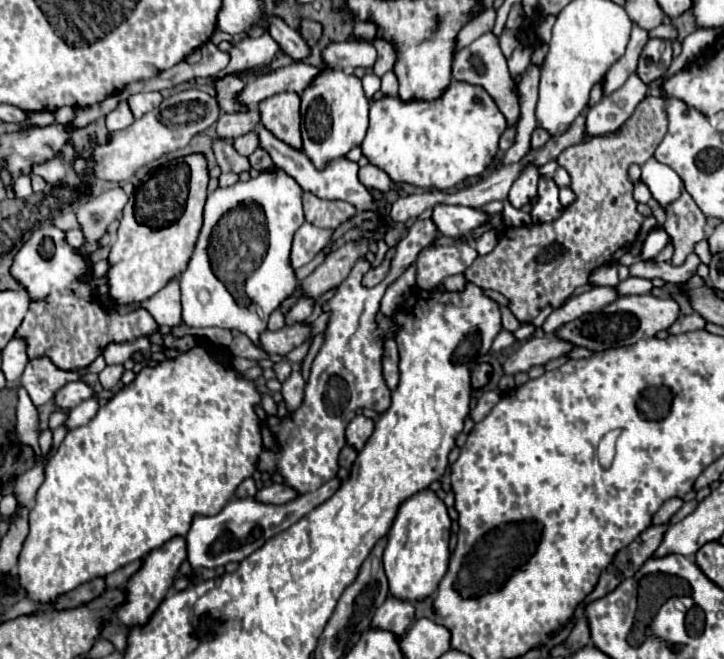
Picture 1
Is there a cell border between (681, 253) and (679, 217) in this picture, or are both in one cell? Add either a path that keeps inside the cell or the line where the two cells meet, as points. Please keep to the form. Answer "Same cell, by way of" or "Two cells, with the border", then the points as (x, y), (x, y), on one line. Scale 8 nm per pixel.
Same cell, by way of (684, 242)

